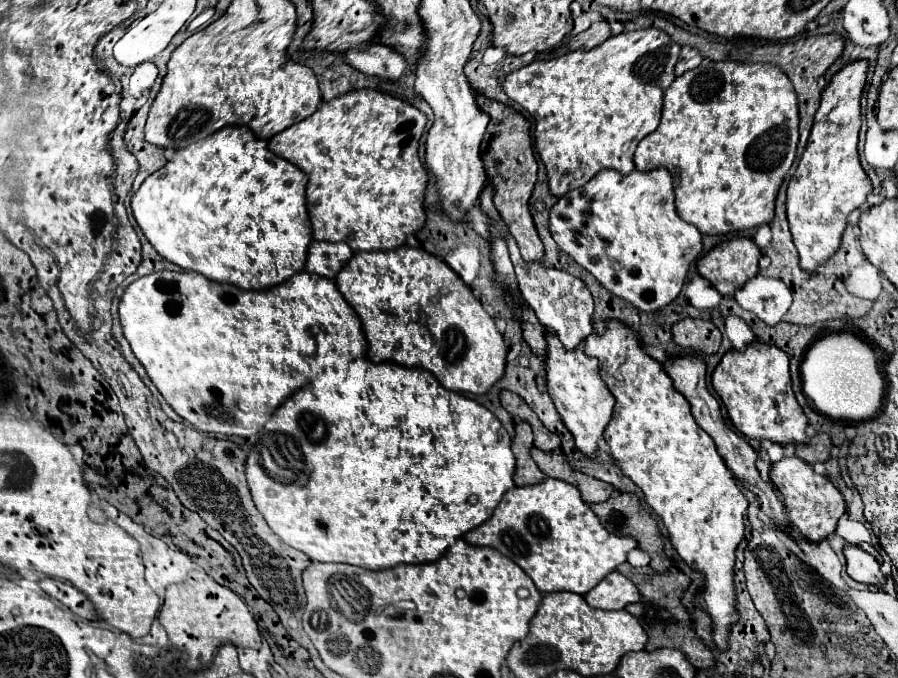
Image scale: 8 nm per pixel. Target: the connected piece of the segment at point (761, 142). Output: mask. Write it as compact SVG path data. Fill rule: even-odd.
M704 59L700 67L680 75L664 91L662 117L654 133L642 139L634 153L638 171L664 167L672 173L676 213L706 235L726 235L770 223L774 201L798 145L798 101L784 71L764 63Z

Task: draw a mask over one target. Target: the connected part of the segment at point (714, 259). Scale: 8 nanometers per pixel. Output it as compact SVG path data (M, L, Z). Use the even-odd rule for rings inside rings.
M736 237L716 245L698 263L698 273L708 279L720 295L734 295L748 279L758 273L760 249L752 239Z

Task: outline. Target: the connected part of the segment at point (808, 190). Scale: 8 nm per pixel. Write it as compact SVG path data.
M866 59L848 63L822 91L808 145L786 189L786 213L790 231L800 253L800 267L808 273L814 273L816 267L838 249L842 231L848 223L848 215L854 209L862 207L866 195L872 193L872 183L858 161L860 97L866 83L866 69Z

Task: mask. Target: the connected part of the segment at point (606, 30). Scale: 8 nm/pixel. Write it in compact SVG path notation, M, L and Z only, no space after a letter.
M598 21L598 23L592 23L584 33L574 35L568 41L568 47L572 51L576 51L576 49L594 49L602 41L606 41L608 37L610 37L610 25L608 25L608 21Z

